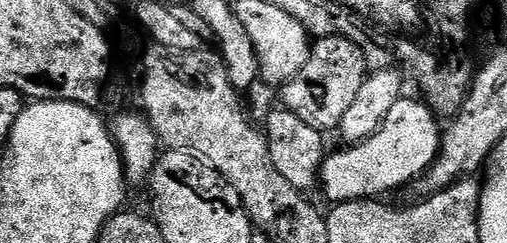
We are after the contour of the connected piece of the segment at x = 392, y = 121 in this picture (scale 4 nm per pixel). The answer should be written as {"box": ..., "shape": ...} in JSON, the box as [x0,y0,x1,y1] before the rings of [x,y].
{"box":[320,97,442,202],"shape":[[[409,97],[399,99],[373,136],[342,151],[331,152],[322,161],[320,183],[329,202],[382,197],[385,191],[394,191],[421,178],[434,163],[441,143],[442,131],[435,121],[437,116],[426,103]]]}

